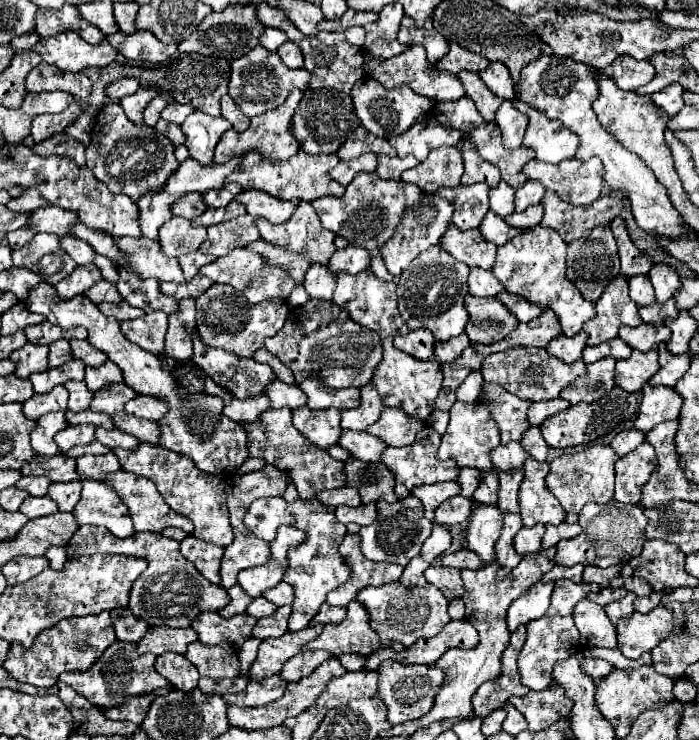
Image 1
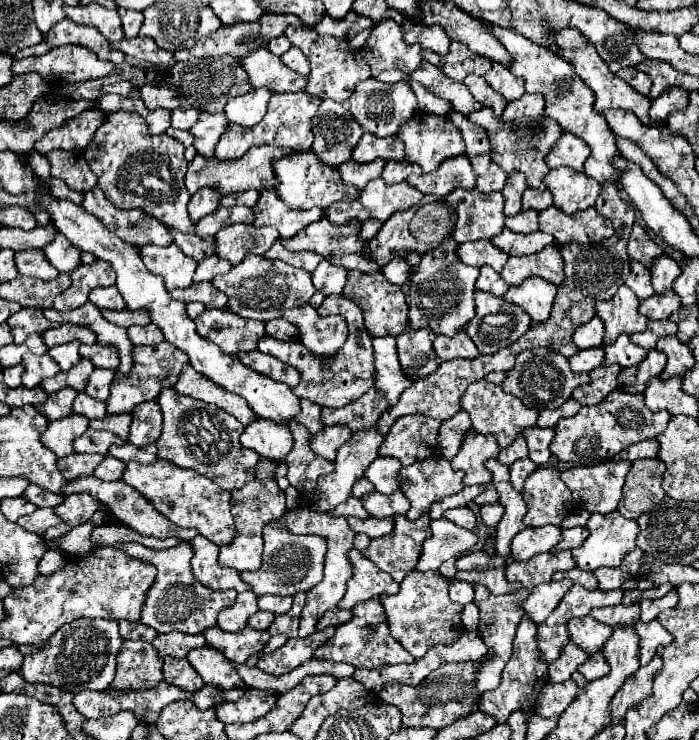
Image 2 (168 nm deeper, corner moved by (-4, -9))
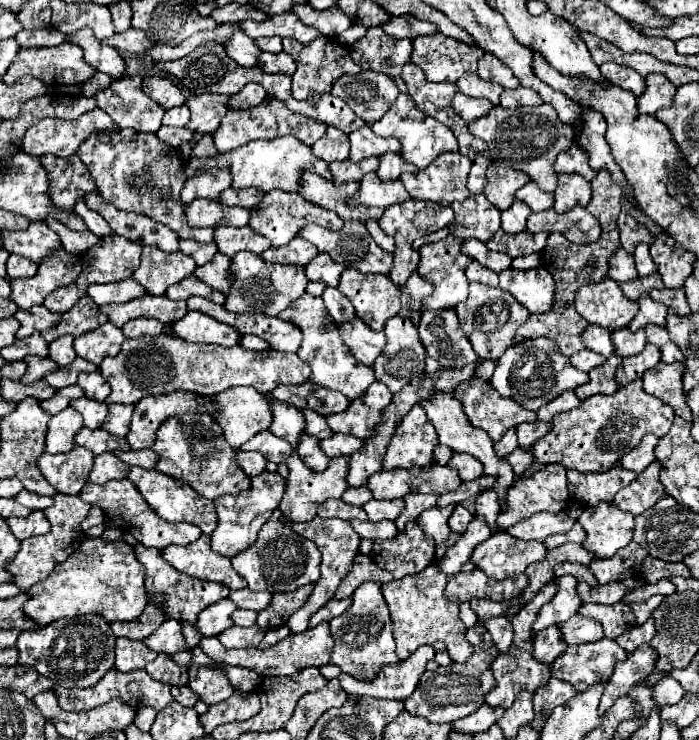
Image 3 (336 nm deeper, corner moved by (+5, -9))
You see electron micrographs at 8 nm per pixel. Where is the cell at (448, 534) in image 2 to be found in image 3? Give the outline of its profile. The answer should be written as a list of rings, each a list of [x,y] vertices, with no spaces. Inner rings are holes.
[[[450,504],[446,508],[432,508],[432,510],[426,510],[424,514],[420,514],[420,518],[416,520],[422,526],[424,534],[432,536],[438,546],[442,544],[442,540],[446,540],[450,536],[448,518],[454,512],[454,508],[456,508],[454,504]]]

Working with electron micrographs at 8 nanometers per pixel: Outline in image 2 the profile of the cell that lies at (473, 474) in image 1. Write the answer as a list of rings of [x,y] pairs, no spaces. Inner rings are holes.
[[[485,484],[485,490],[473,500],[477,506],[483,506],[483,504],[493,504],[493,502],[497,502],[499,500],[499,496],[497,496],[497,490],[495,490],[495,486],[493,484]]]

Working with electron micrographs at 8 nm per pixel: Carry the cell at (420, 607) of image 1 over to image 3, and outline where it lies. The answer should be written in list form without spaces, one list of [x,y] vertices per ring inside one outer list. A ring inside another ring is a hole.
[[[436,566],[424,568],[420,574],[404,576],[400,580],[392,580],[388,584],[382,584],[384,600],[390,608],[392,622],[394,622],[394,638],[396,638],[396,656],[408,658],[418,646],[422,644],[434,644],[444,642],[452,662],[464,662],[472,656],[474,648],[466,640],[466,626],[458,616],[458,604],[450,602],[444,596],[446,578],[436,570]]]

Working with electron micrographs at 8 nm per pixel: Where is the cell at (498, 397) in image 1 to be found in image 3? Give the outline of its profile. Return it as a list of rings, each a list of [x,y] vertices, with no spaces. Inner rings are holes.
[[[472,376],[472,378],[466,380],[466,382],[460,382],[460,386],[454,390],[454,394],[456,394],[456,398],[462,402],[464,414],[468,416],[468,422],[470,422],[472,426],[482,428],[484,432],[488,432],[488,436],[490,436],[494,442],[500,440],[508,428],[514,428],[514,426],[518,426],[518,424],[522,424],[522,422],[532,422],[532,420],[536,420],[536,412],[518,406],[512,398],[500,396],[500,394],[492,388],[490,382],[484,382],[484,380],[480,380],[478,376]]]

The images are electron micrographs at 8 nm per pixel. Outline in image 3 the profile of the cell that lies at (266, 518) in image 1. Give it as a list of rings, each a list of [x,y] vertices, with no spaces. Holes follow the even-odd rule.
[[[314,518],[312,522],[292,524],[292,530],[294,530],[296,534],[300,534],[300,536],[312,540],[312,542],[318,546],[320,554],[322,554],[322,564],[320,564],[322,576],[320,576],[320,580],[316,582],[316,586],[314,586],[310,598],[306,600],[306,604],[304,604],[298,612],[294,612],[294,614],[290,616],[290,620],[286,622],[286,626],[288,626],[292,632],[304,632],[304,630],[308,628],[310,616],[312,616],[316,610],[320,610],[320,608],[334,596],[334,592],[336,592],[336,588],[340,586],[342,578],[348,574],[348,570],[350,570],[350,566],[352,566],[352,562],[354,562],[354,556],[358,554],[358,546],[360,546],[360,540],[362,540],[362,538],[354,532],[354,528],[350,526],[350,522],[340,520],[340,518],[332,518],[332,520]]]

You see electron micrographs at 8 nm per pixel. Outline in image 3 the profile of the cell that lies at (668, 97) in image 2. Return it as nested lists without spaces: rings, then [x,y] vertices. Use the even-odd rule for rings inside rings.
[[[648,74],[646,76],[646,90],[638,96],[638,110],[642,114],[654,114],[656,110],[672,104],[672,94],[676,86],[664,74]]]

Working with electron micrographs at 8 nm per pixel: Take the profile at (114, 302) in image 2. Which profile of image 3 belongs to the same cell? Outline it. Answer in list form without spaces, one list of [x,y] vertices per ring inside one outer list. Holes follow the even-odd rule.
[[[126,278],[124,282],[110,282],[110,284],[92,284],[88,288],[88,294],[92,300],[102,306],[102,304],[112,304],[112,302],[130,302],[134,298],[140,298],[146,294],[144,288],[140,288],[134,278]]]

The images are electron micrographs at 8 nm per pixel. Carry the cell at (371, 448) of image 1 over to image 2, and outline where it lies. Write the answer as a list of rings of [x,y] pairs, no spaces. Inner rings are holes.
[[[377,456],[369,464],[369,468],[365,470],[365,476],[375,486],[377,492],[391,494],[391,492],[399,490],[399,484],[397,484],[397,470],[399,468],[401,468],[401,462],[397,462],[397,458]]]

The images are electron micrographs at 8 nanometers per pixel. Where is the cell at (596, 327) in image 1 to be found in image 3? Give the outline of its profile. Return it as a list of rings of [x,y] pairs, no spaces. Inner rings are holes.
[[[610,278],[598,284],[582,286],[576,292],[574,304],[576,312],[584,320],[604,326],[610,332],[626,328],[638,310],[638,302],[628,300],[620,286]]]

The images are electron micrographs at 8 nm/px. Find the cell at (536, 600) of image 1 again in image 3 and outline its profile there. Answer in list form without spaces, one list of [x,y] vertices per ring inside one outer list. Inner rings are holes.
[[[560,576],[560,578],[554,578],[554,582],[558,586],[558,594],[548,604],[542,606],[534,630],[542,630],[542,628],[548,628],[552,624],[566,622],[582,606],[580,596],[576,592],[578,580],[574,576]]]

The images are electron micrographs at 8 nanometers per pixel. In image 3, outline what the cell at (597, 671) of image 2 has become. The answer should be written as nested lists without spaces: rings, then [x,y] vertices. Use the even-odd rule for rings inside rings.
[[[602,638],[592,644],[568,646],[552,664],[552,676],[566,680],[578,692],[584,692],[592,684],[608,682],[614,664],[624,658],[628,658],[628,652],[610,638]]]

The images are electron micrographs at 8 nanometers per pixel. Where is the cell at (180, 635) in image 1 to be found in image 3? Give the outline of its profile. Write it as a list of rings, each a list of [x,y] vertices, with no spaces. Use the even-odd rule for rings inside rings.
[[[174,618],[164,620],[164,624],[154,634],[150,634],[144,642],[150,650],[166,652],[166,654],[186,650],[186,642],[184,642],[184,636],[182,636],[182,624],[176,622]]]

